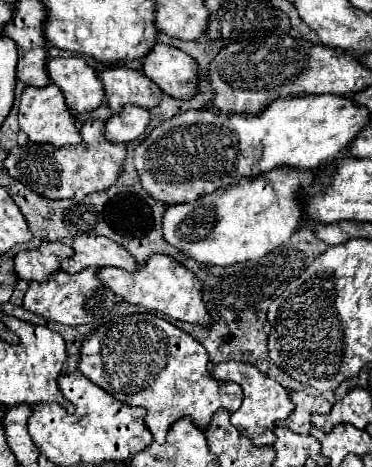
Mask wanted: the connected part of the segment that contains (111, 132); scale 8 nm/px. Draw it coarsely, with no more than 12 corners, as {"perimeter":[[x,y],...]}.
{"perimeter":[[127,105],[105,125],[111,143],[139,139],[151,113]]}

